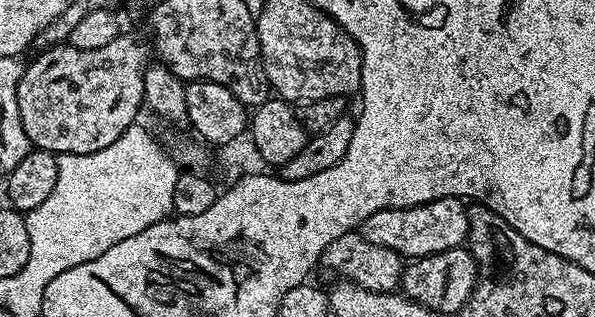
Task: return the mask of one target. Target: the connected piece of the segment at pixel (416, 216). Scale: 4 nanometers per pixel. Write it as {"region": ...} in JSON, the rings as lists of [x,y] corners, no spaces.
{"region":[[[461,198],[434,199],[425,205],[405,209],[374,211],[359,227],[359,233],[378,247],[390,247],[390,251],[405,259],[429,257],[442,251],[461,248],[468,240],[469,206]]]}

